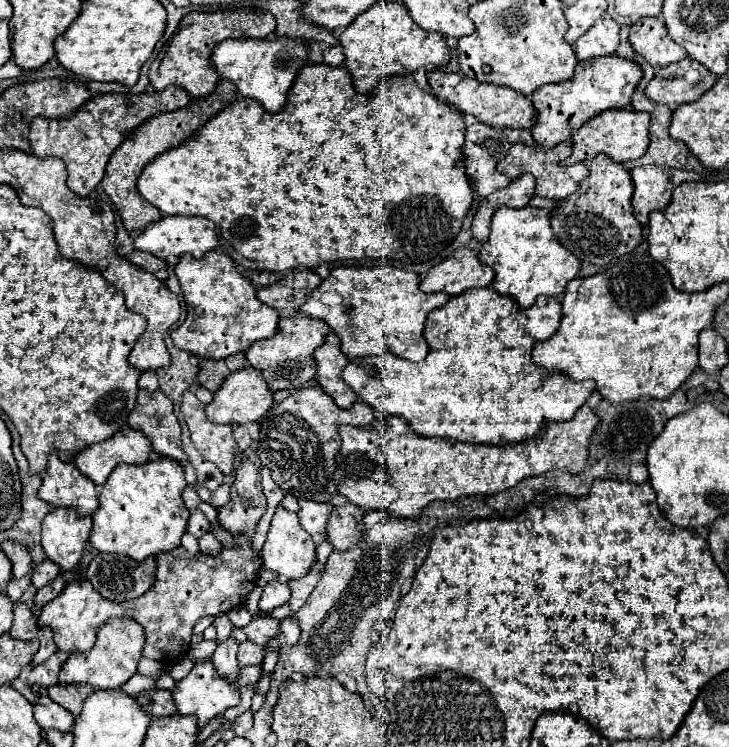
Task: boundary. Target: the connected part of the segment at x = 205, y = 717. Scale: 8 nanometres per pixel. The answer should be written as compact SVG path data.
M210 660L196 662L194 668L190 670L190 674L186 678L182 678L180 682L176 682L172 696L174 696L174 702L182 716L190 716L190 714L198 716L200 728L206 726L218 714L222 714L226 708L236 706L240 702L240 690L234 688L222 674L216 674L216 668L212 668Z

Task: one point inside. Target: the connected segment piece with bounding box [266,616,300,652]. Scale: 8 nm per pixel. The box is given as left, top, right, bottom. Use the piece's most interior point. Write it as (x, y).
(290, 628)

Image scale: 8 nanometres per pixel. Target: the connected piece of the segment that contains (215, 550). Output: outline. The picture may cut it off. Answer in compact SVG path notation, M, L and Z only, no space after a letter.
M206 532L206 534L200 538L200 552L202 552L202 554L218 556L220 550L222 550L222 544L212 536L212 532Z

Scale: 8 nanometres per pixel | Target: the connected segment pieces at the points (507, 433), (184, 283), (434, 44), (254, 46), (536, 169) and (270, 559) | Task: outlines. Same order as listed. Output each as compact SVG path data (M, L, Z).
M490 286L470 288L428 314L424 338L430 352L422 362L404 362L394 354L364 356L352 360L344 368L342 378L362 402L374 406L375 410L408 418L410 428L420 436L450 438L468 444L516 444L536 436L548 420L572 420L596 388L592 380L576 382L562 372L548 372L534 364L530 356L534 342L546 340L560 326L560 320L562 308L554 296L538 296L530 308L520 308L514 300L498 294Z
M208 252L204 258L180 256L176 264L176 276L180 280L184 300L188 304L188 316L180 328L172 332L174 346L186 350L198 358L222 360L236 352L246 352L256 340L264 340L278 330L278 312L256 298L256 288L250 278L236 270L230 256Z
M376 2L376 6L370 6L364 14L360 14L356 18L356 26L350 24L340 34L338 40L340 40L340 46L346 56L346 68L352 74L352 84L354 84L356 92L360 92L360 94L368 94L384 78L408 76L418 68L436 70L436 68L444 68L450 62L450 48L448 48L444 36L416 26L416 22L410 18L410 14L402 2Z
M274 36L264 40L232 38L214 50L212 62L216 72L222 78L232 80L238 86L242 96L258 100L266 112L280 112L296 74L308 62L308 52L310 48L304 42L288 38L288 36L284 38Z
M518 142L518 144L512 144L506 158L502 162L498 162L498 170L502 174L506 174L508 178L512 178L512 180L530 172L536 178L536 194L560 202L560 200L568 198L570 194L574 194L578 190L580 182L588 176L588 166L584 162L582 164L572 164L572 166L560 166L560 160L568 154L570 154L568 144L558 144L552 150L542 150L540 146L526 146L526 144Z
M282 506L276 508L276 514L270 524L270 532L266 534L266 542L262 546L262 560L266 570L278 572L286 580L302 578L310 570L312 562L316 560L316 544L312 536L300 526L296 512L288 512Z

